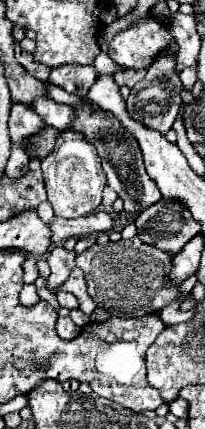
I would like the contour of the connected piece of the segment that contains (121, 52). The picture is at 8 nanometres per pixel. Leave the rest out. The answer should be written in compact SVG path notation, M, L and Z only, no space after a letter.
M148 17L144 21L138 21L138 25L120 31L110 41L108 55L120 67L146 69L148 61L152 61L156 53L170 41L172 35L168 33L168 29L154 17Z

